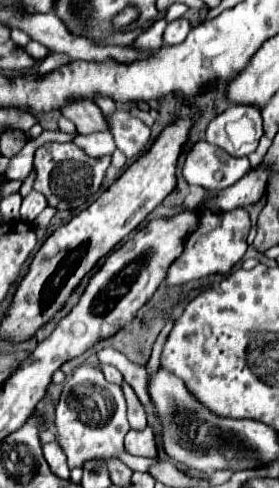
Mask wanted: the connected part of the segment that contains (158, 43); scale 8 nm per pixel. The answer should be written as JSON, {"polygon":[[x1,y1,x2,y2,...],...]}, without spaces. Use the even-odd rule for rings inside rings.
{"polygon":[[156,21,146,33,142,33,136,41,134,47,162,47,162,31,166,29,166,21]]}

